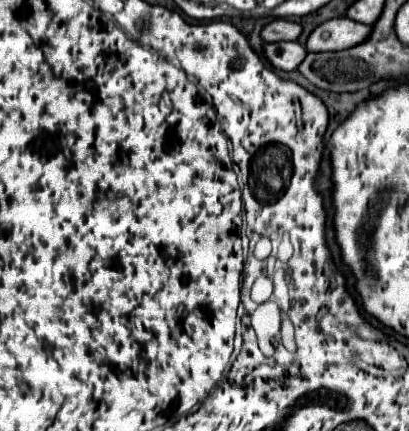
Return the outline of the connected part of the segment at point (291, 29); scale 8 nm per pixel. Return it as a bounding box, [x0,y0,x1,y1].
[262,19,302,43]

